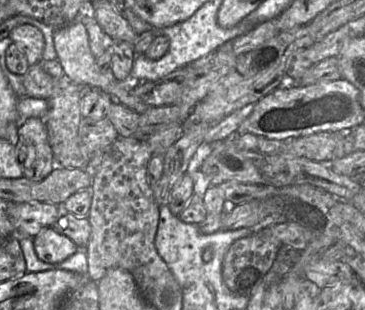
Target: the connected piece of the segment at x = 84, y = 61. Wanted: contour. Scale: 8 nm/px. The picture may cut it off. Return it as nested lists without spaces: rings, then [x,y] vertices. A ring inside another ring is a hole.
[[[74,20],[72,23],[57,28],[54,33],[54,45],[57,59],[60,61],[64,74],[74,83],[85,87],[98,88],[107,92],[115,101],[127,106],[138,114],[144,113],[150,106],[136,97],[131,89],[137,84],[131,76],[126,81],[118,81],[112,70],[102,71],[96,63],[96,57],[92,54],[88,34],[82,21]]]

